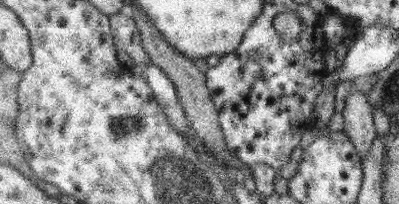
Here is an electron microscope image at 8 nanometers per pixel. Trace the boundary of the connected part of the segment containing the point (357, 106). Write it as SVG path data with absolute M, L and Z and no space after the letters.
M353 91L345 97L342 110L342 131L349 137L359 159L370 149L376 137L372 123L372 108L366 100L366 95L360 91Z

